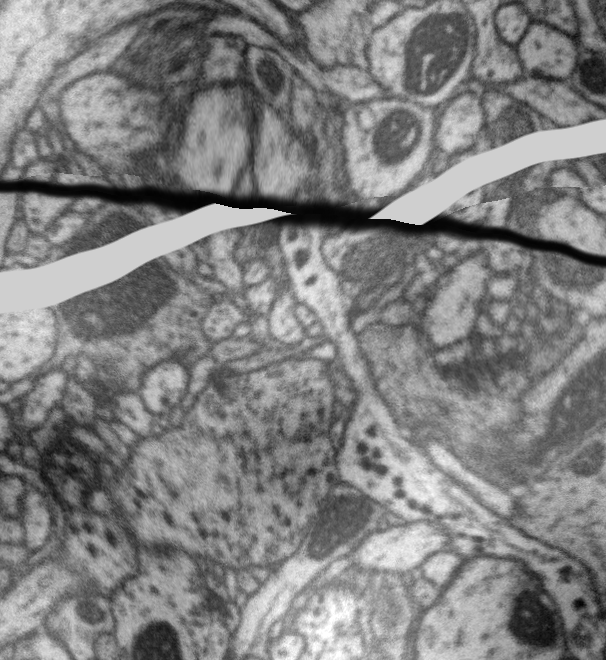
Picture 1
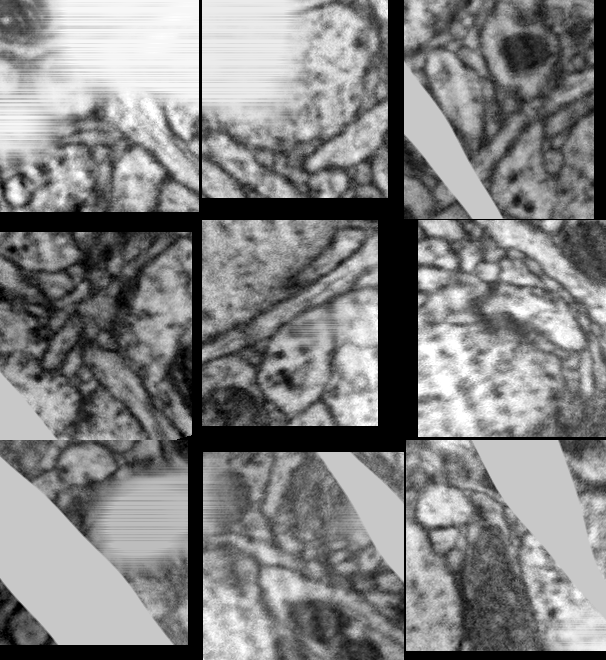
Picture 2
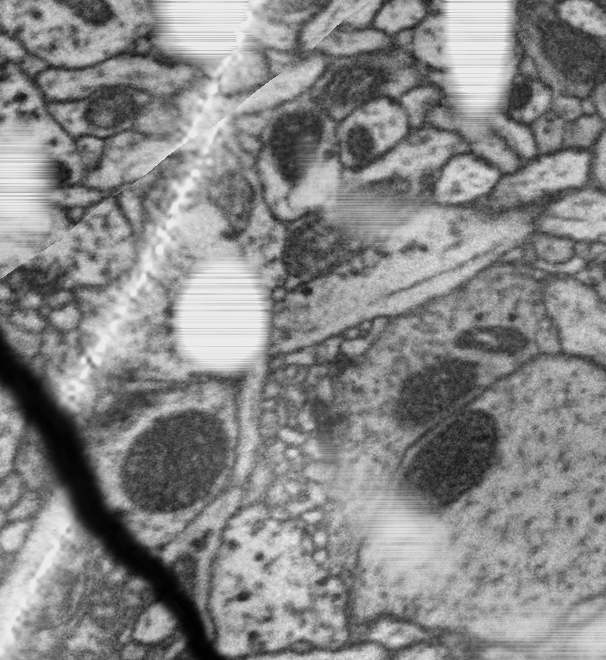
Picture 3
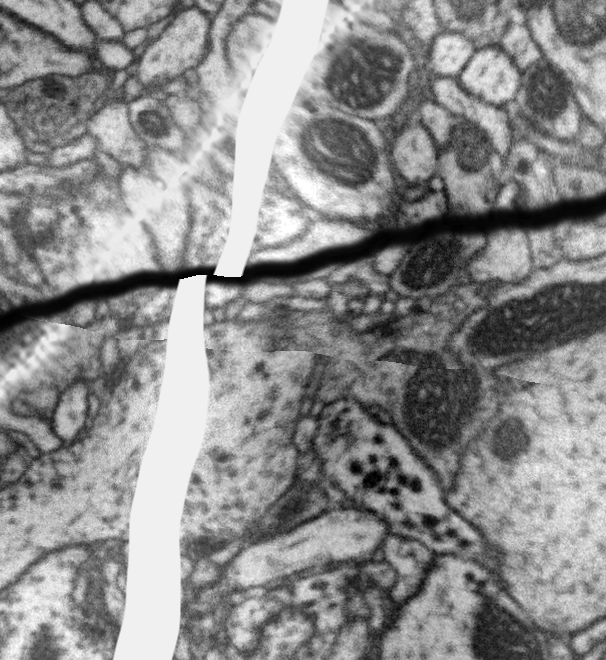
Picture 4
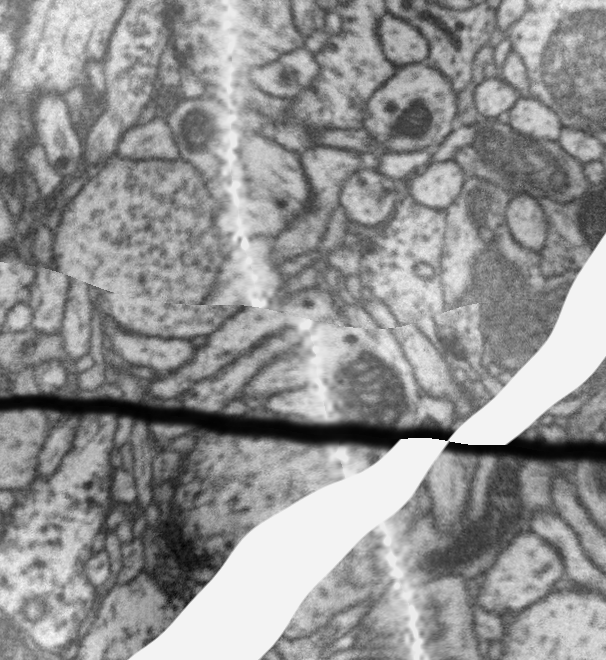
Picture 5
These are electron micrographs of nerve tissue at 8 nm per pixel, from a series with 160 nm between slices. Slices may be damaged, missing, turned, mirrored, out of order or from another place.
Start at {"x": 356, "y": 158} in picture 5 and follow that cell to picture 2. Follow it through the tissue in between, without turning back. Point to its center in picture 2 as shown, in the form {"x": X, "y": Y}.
{"x": 129, "y": 106}

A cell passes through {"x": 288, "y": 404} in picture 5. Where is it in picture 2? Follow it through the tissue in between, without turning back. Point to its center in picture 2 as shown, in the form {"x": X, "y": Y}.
{"x": 434, "y": 253}

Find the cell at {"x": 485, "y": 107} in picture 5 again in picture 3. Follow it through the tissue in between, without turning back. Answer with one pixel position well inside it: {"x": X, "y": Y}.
{"x": 405, "y": 11}

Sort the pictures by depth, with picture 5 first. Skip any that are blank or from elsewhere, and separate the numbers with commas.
5, 2, 1, 4, 3

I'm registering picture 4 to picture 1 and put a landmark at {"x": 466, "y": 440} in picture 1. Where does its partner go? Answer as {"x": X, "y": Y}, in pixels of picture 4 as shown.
{"x": 419, "y": 403}

